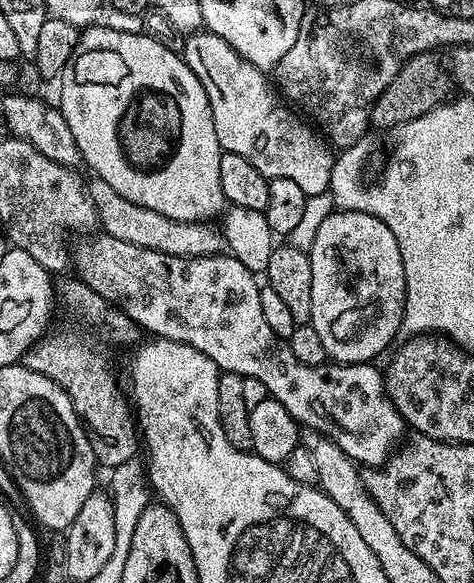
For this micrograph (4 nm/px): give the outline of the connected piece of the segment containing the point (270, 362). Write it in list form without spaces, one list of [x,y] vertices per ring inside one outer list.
[[[93,234],[82,240],[85,241],[78,248],[76,245],[71,256],[75,272],[77,268],[76,275],[87,287],[95,290],[95,294],[124,312],[138,329],[146,328],[147,331],[154,332],[154,337],[174,340],[207,354],[207,358],[211,358],[211,362],[215,362],[221,372],[259,378],[259,382],[267,386],[270,397],[278,400],[302,429],[326,436],[331,442],[335,442],[335,446],[339,446],[339,450],[343,450],[343,454],[347,454],[366,469],[381,467],[390,459],[395,446],[402,443],[407,425],[387,394],[382,369],[376,368],[378,365],[373,362],[326,362],[319,366],[307,366],[299,362],[299,358],[291,354],[288,343],[277,337],[274,330],[267,326],[267,321],[263,318],[263,306],[259,302],[261,288],[257,284],[258,277],[249,272],[247,266],[243,266],[243,262],[239,262],[236,256],[218,254],[179,258],[171,254],[159,254],[159,250],[131,246],[131,242],[119,242],[119,238],[104,234]]]

